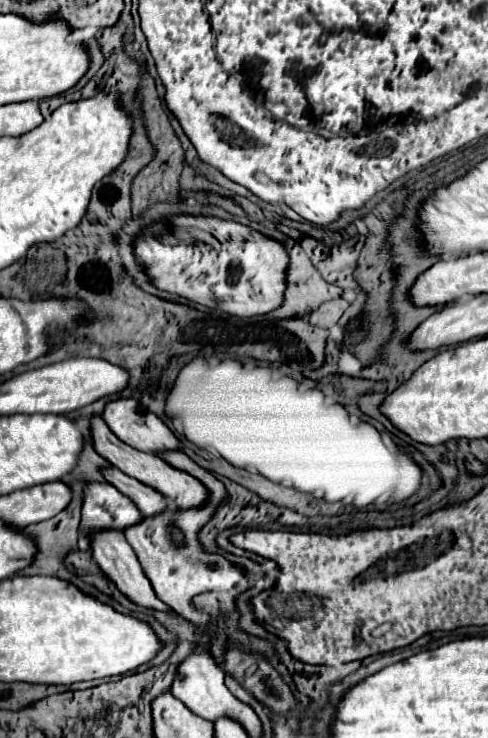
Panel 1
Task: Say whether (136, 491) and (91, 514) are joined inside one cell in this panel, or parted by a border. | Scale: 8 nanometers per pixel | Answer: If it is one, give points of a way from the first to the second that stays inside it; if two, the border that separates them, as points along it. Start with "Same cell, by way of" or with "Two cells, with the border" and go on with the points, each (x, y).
Two cells, with the border (107, 483), (112, 484), (124, 496), (127, 496), (136, 505), (136, 508), (138, 508), (144, 518)

